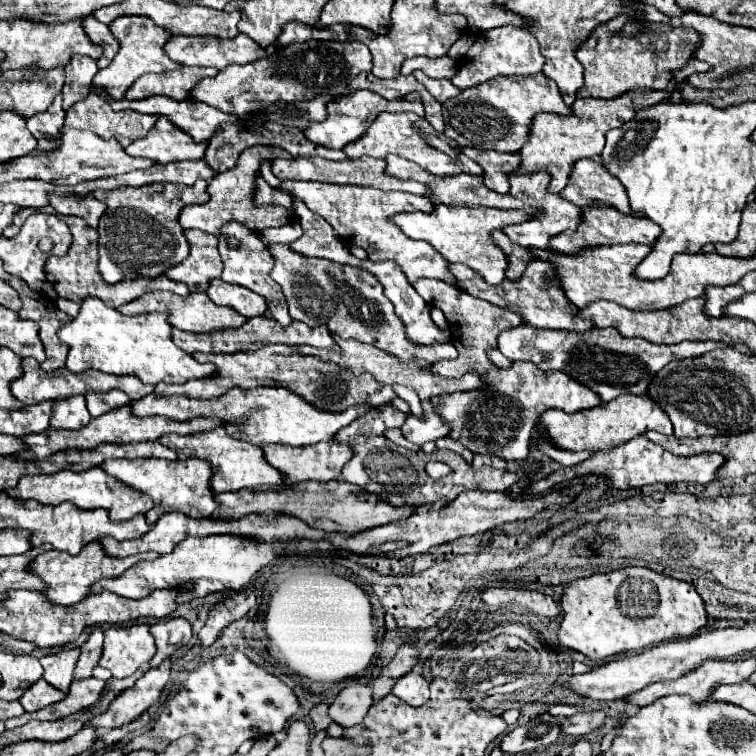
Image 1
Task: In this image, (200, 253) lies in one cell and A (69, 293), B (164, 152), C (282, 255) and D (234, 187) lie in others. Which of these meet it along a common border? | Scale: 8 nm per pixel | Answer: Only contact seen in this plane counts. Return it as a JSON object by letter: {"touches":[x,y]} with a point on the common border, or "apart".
{"A":{"touches":[178,281]},"B":"apart","C":"apart","D":{"touches":[203,231]}}

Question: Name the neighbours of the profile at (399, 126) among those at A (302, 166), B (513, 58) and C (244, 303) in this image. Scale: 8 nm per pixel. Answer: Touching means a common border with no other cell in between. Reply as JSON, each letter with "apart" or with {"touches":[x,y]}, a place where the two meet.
{"A":{"touches":[366,156]},"B":"apart","C":"apart"}

